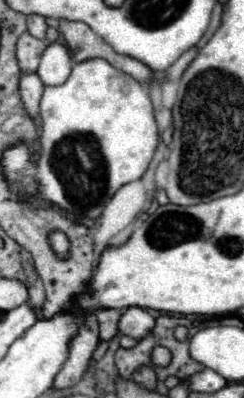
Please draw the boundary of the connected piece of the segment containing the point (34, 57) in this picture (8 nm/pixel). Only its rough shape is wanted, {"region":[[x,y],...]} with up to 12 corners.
{"region":[[24,32],[16,56],[22,72],[36,72],[46,40]]}

